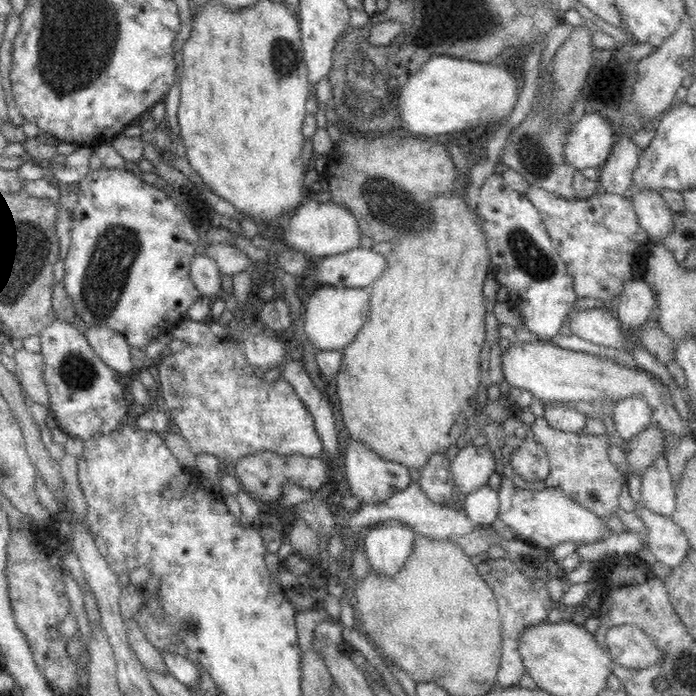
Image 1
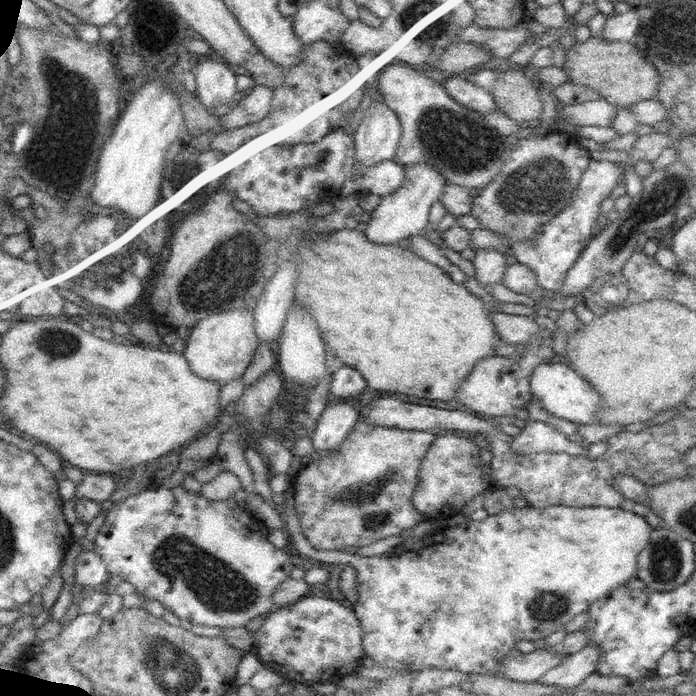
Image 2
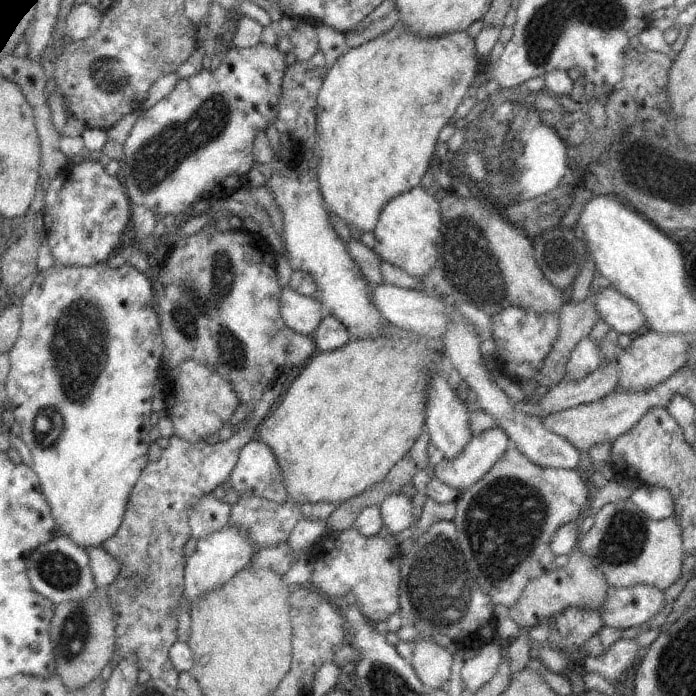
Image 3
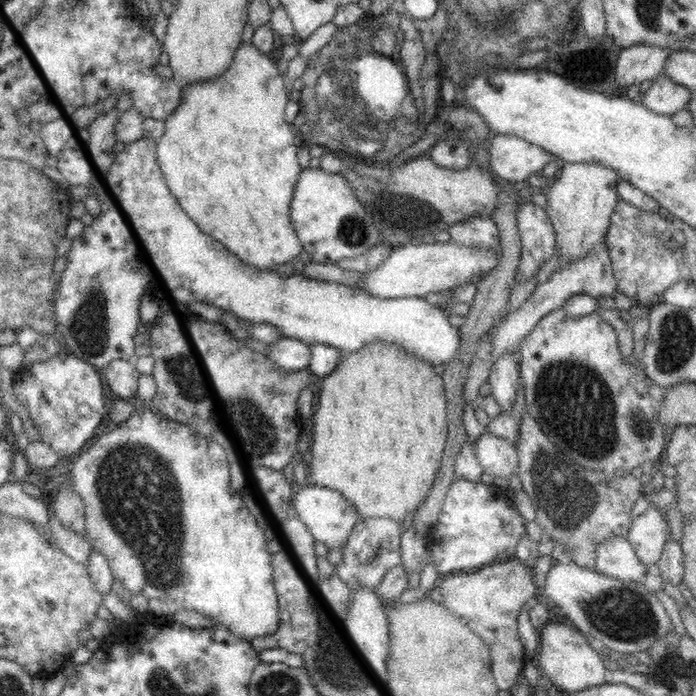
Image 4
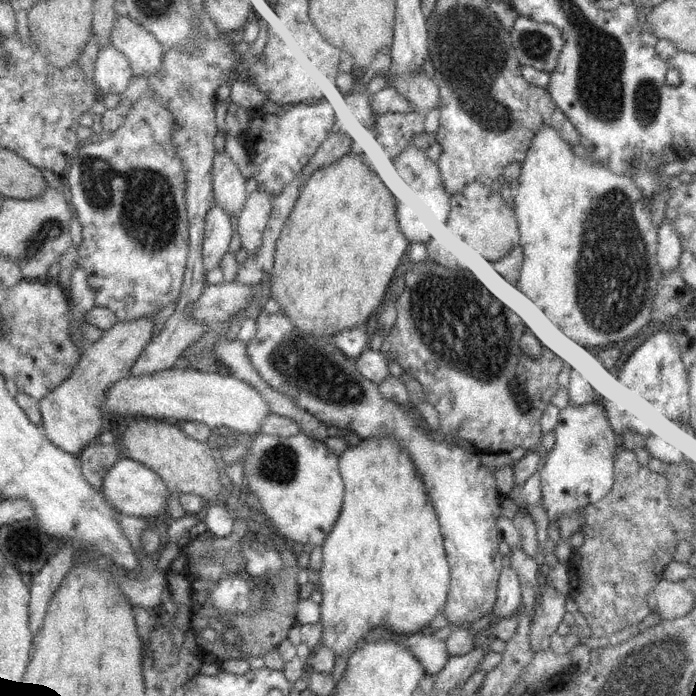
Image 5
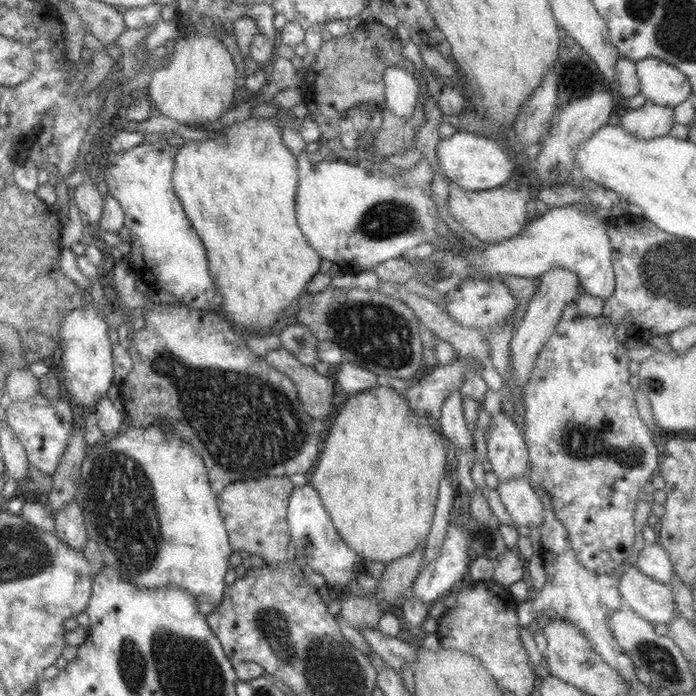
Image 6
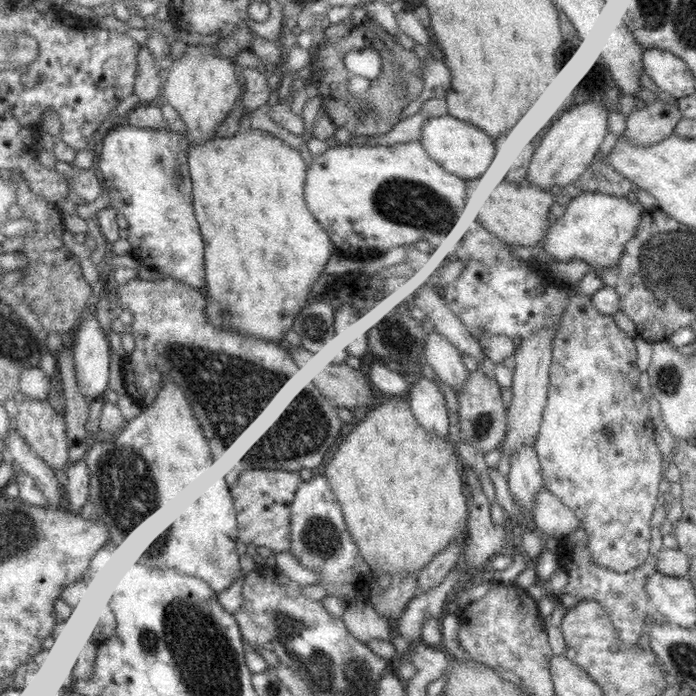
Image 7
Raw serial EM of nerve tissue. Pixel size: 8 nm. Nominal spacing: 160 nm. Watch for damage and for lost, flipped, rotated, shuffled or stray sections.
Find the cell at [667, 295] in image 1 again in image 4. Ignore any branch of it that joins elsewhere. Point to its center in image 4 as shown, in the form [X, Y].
[689, 345]

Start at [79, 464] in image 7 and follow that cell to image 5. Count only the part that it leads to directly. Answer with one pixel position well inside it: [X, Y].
[669, 250]

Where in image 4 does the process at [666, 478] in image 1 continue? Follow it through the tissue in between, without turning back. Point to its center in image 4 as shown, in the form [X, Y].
[649, 535]

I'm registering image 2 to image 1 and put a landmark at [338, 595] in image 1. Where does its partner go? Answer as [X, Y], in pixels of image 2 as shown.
[578, 450]

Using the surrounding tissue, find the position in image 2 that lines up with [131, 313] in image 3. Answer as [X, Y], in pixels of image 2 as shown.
[396, 569]

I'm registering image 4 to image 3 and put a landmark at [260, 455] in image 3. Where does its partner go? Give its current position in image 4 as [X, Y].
[329, 495]

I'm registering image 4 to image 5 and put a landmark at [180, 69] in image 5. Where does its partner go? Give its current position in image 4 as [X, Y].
[591, 564]

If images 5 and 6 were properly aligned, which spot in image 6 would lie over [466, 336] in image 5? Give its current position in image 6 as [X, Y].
[229, 414]

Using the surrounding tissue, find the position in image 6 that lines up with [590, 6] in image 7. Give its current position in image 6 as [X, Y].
[591, 24]

